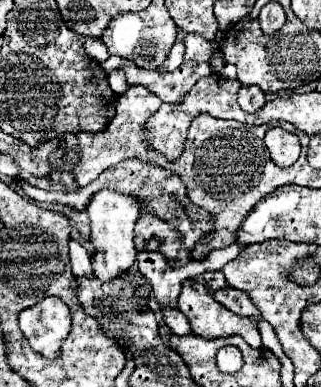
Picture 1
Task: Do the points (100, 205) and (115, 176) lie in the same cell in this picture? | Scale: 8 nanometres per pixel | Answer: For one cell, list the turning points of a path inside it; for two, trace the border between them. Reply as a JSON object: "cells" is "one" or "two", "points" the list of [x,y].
{"cells":"two","points":[[87,212],[93,194],[99,193],[104,189],[116,190],[118,193],[135,197],[139,201],[140,209]]}

